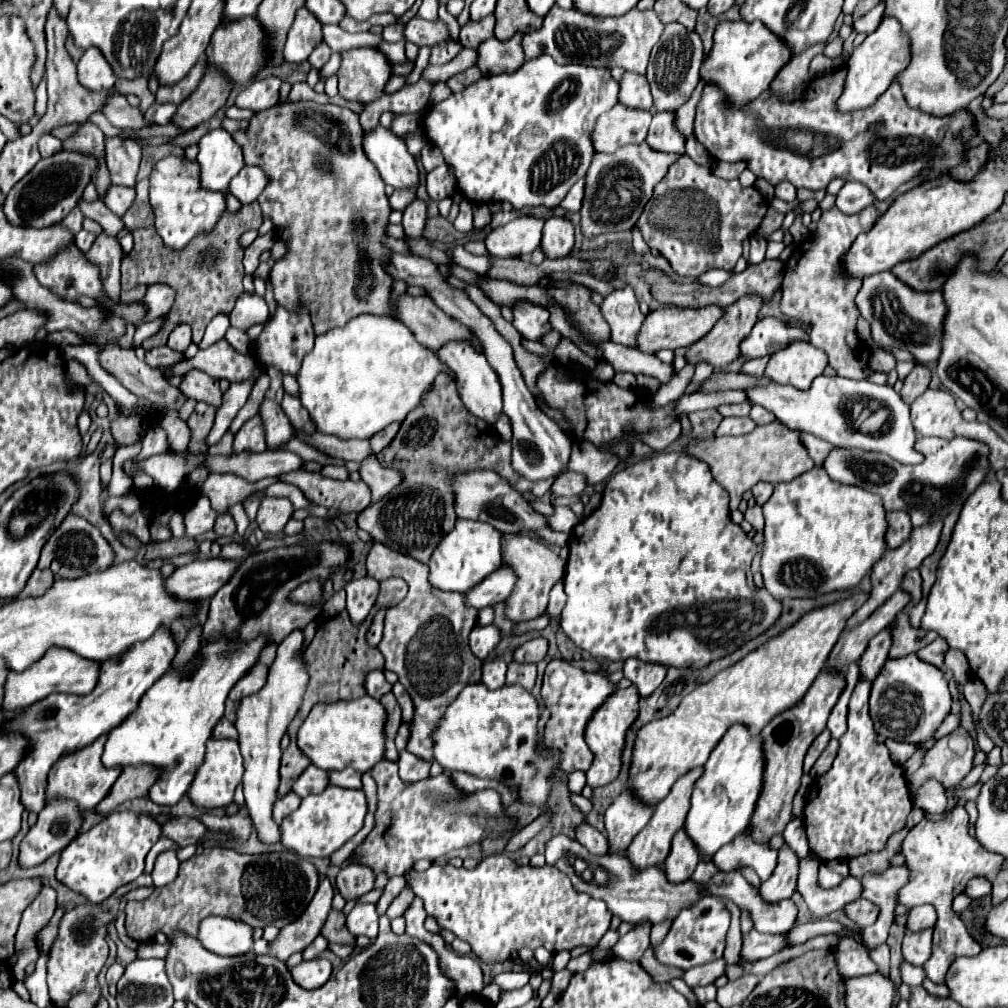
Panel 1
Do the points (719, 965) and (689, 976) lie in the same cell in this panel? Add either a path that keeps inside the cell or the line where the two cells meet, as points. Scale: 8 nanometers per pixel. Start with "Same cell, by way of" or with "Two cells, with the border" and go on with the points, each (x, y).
Same cell, by way of (704, 972)

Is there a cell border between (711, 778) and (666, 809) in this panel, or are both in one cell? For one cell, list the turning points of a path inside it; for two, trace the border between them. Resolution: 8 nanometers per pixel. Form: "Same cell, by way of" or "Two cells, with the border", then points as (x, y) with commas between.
Two cells, with the border (684, 828), (685, 820), (691, 807), (691, 794), (694, 783), (699, 779), (703, 766)

